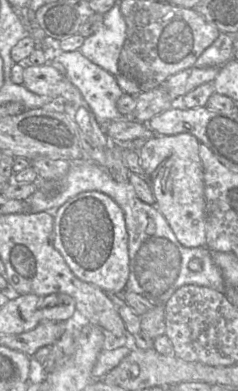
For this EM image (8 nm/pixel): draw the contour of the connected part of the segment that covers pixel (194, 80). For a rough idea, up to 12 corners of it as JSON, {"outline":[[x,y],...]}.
{"outline":[[195,66],[170,76],[161,86],[172,98],[212,83],[218,67]]}

